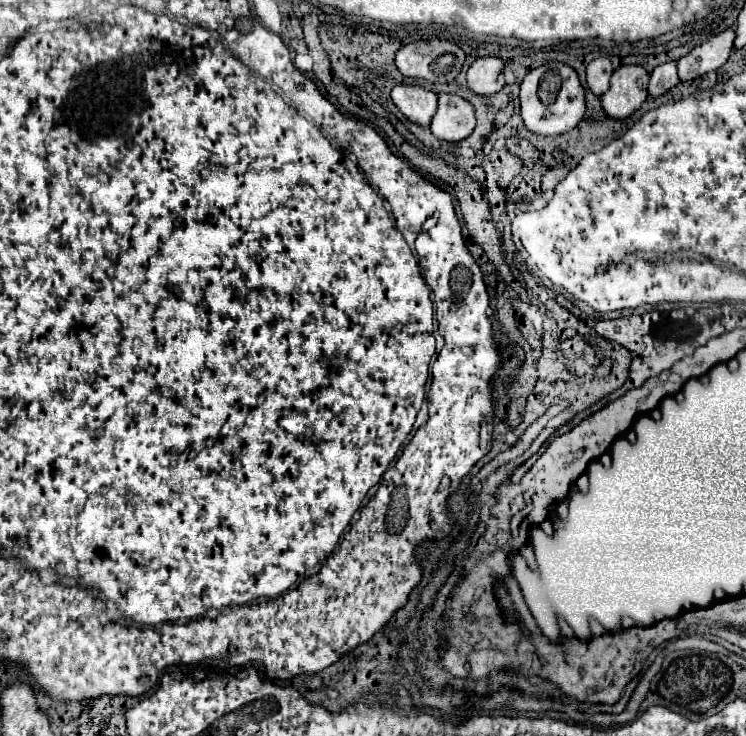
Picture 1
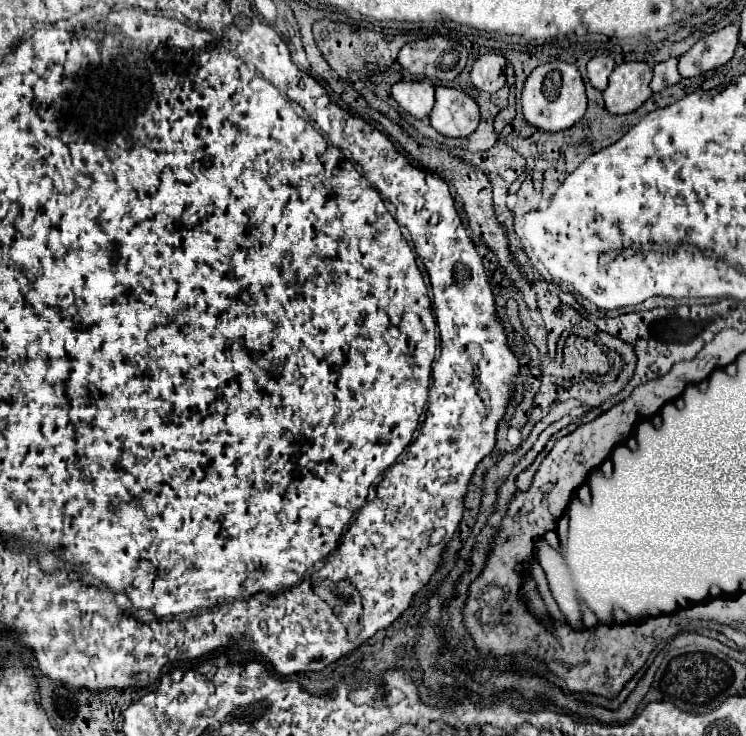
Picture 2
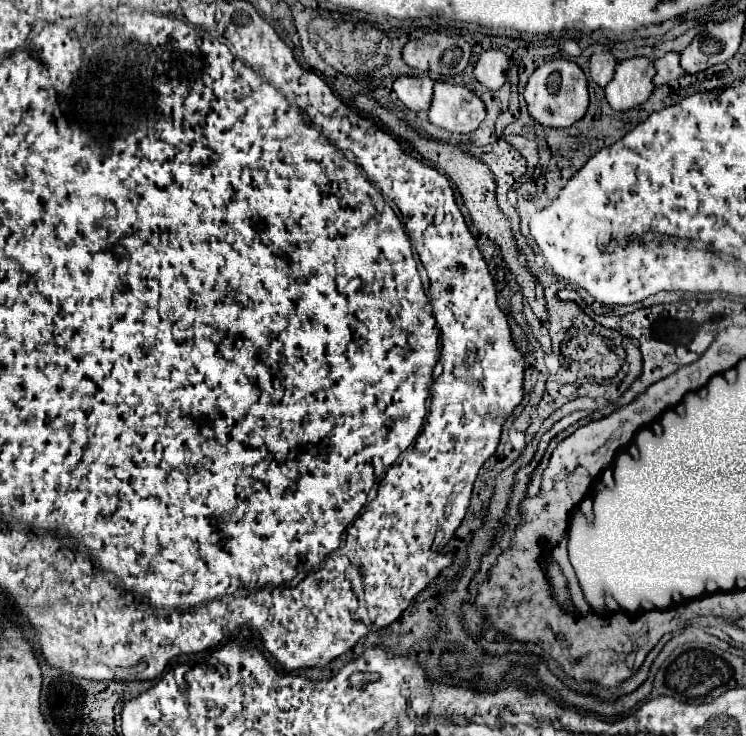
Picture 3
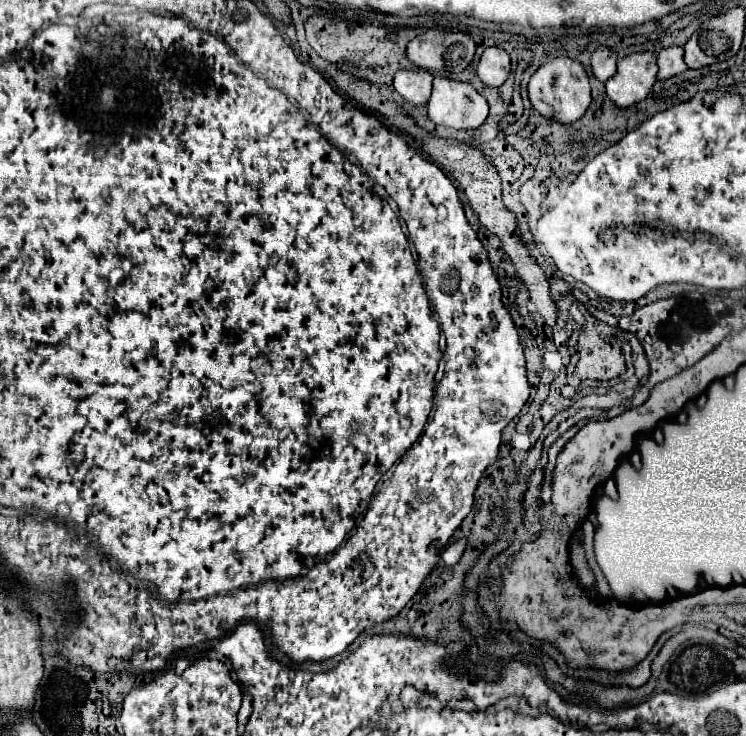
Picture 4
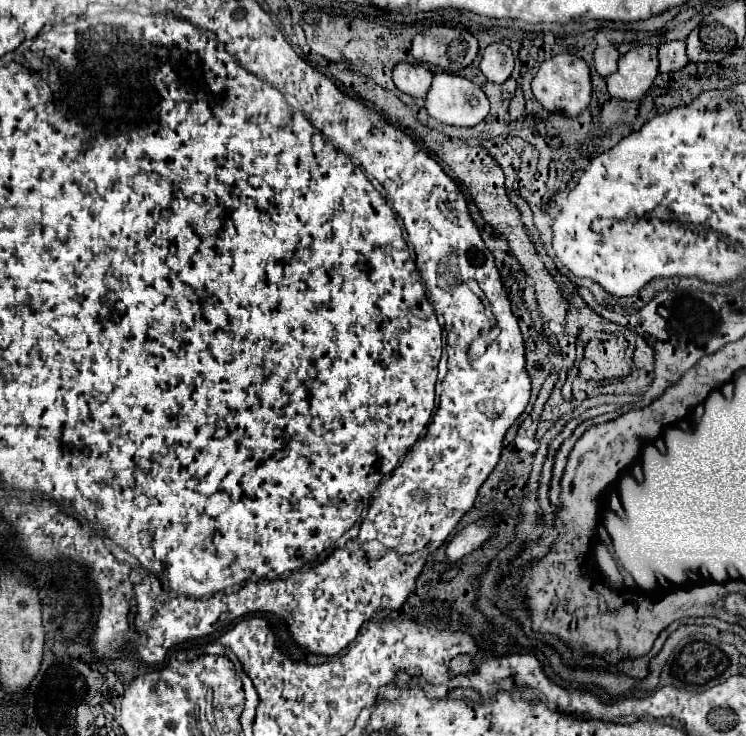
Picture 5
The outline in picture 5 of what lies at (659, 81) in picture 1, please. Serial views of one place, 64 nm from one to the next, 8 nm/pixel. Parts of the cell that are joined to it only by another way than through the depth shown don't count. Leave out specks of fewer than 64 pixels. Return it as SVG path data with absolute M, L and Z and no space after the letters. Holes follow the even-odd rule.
M676 40L676 42L668 42L660 46L658 52L660 58L660 72L662 74L670 74L672 70L680 70L680 66L686 66L686 44Z

